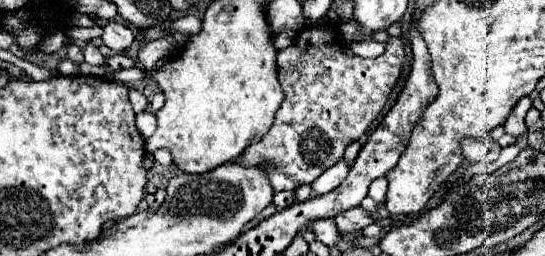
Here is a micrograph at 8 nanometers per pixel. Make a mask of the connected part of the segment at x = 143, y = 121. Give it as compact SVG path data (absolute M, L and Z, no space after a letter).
M147 112L137 114L137 130L141 132L143 138L149 138L149 136L155 132L155 128L157 128L155 116L151 116L151 114L147 114Z

